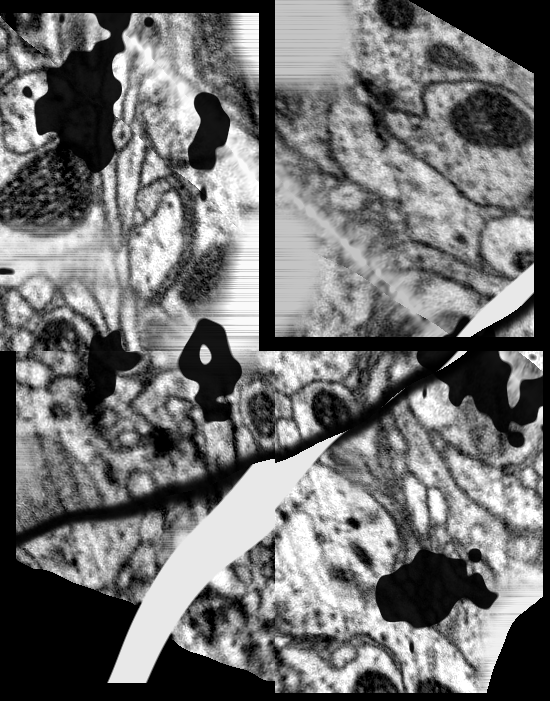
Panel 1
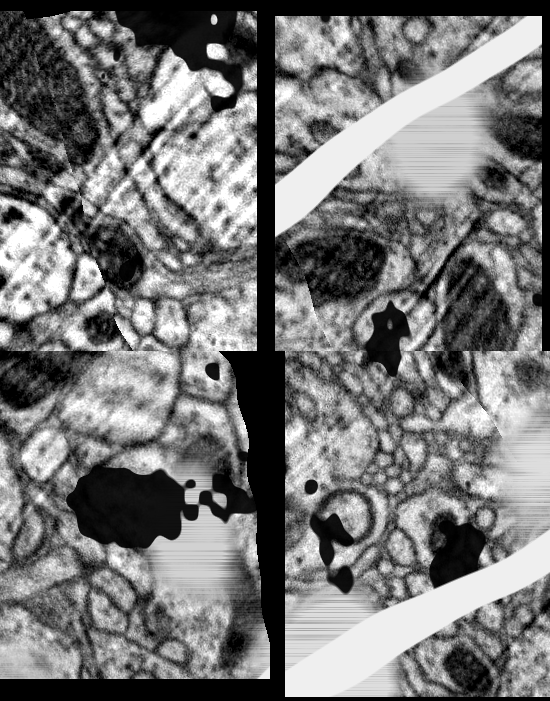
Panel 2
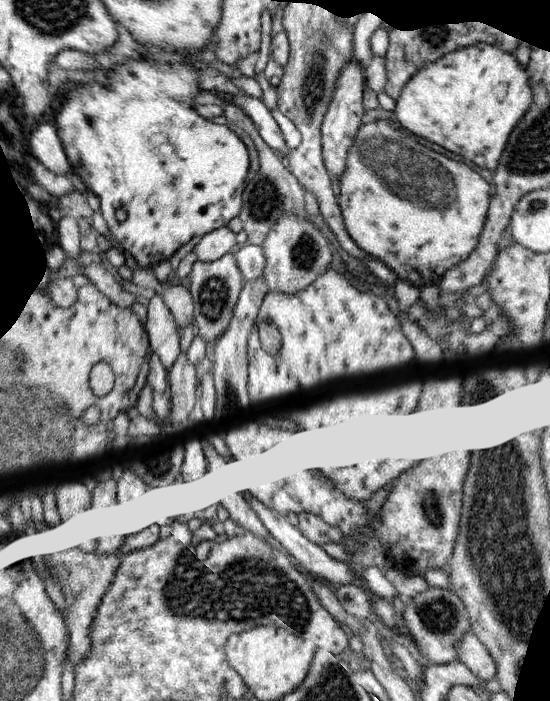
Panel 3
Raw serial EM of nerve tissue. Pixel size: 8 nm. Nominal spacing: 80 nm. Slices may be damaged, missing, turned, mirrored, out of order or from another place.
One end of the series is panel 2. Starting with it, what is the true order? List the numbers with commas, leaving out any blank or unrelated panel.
2, 3, 1

